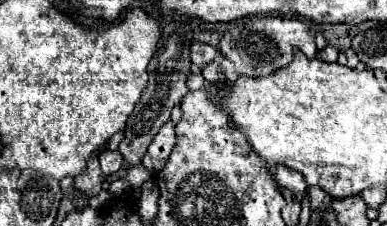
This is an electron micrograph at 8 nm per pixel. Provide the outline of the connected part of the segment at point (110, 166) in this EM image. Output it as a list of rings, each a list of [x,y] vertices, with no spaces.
[[[104,150],[104,152],[100,154],[100,168],[102,168],[104,174],[118,172],[120,166],[122,166],[122,154],[120,154],[118,150],[116,150],[116,152],[112,152],[112,150]]]

